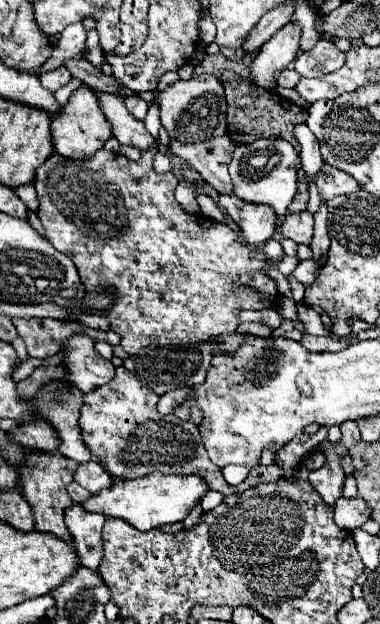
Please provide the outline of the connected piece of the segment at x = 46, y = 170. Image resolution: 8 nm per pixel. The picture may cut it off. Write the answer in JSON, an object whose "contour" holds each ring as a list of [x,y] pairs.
{"contour":[[[149,105],[149,113],[147,117],[143,119],[145,125],[149,125],[149,133],[153,135],[155,143],[151,149],[143,151],[141,153],[141,159],[139,161],[129,161],[127,157],[119,155],[119,153],[111,153],[111,151],[97,151],[95,157],[91,159],[63,159],[61,155],[51,155],[39,169],[37,169],[37,177],[35,177],[35,189],[37,189],[37,197],[39,197],[39,219],[43,223],[43,227],[47,229],[47,239],[49,243],[65,253],[67,257],[71,257],[71,261],[75,263],[79,275],[81,275],[81,283],[83,287],[91,293],[91,291],[105,291],[105,289],[111,289],[115,293],[115,305],[111,311],[103,313],[103,317],[109,319],[111,323],[111,331],[115,331],[117,335],[121,335],[121,347],[129,353],[129,355],[135,355],[141,347],[149,347],[149,345],[155,345],[155,347],[169,347],[169,345],[187,345],[187,343],[203,343],[207,341],[209,337],[213,335],[225,335],[225,333],[235,333],[235,329],[239,327],[239,313],[245,311],[245,309],[265,309],[265,307],[273,307],[277,305],[277,299],[279,299],[279,293],[277,293],[277,283],[275,279],[271,279],[267,275],[267,271],[273,267],[271,265],[271,259],[267,259],[267,255],[259,249],[259,247],[253,247],[253,245],[247,245],[245,241],[241,241],[237,237],[237,231],[233,231],[229,225],[223,225],[223,223],[217,223],[213,219],[207,219],[207,217],[195,217],[195,215],[189,215],[183,211],[183,207],[175,201],[175,187],[179,183],[179,179],[173,175],[173,173],[157,173],[153,169],[153,157],[155,157],[155,151],[157,151],[157,145],[159,145],[159,129],[161,129],[161,123],[159,123],[159,113],[157,113],[159,107]]]}

